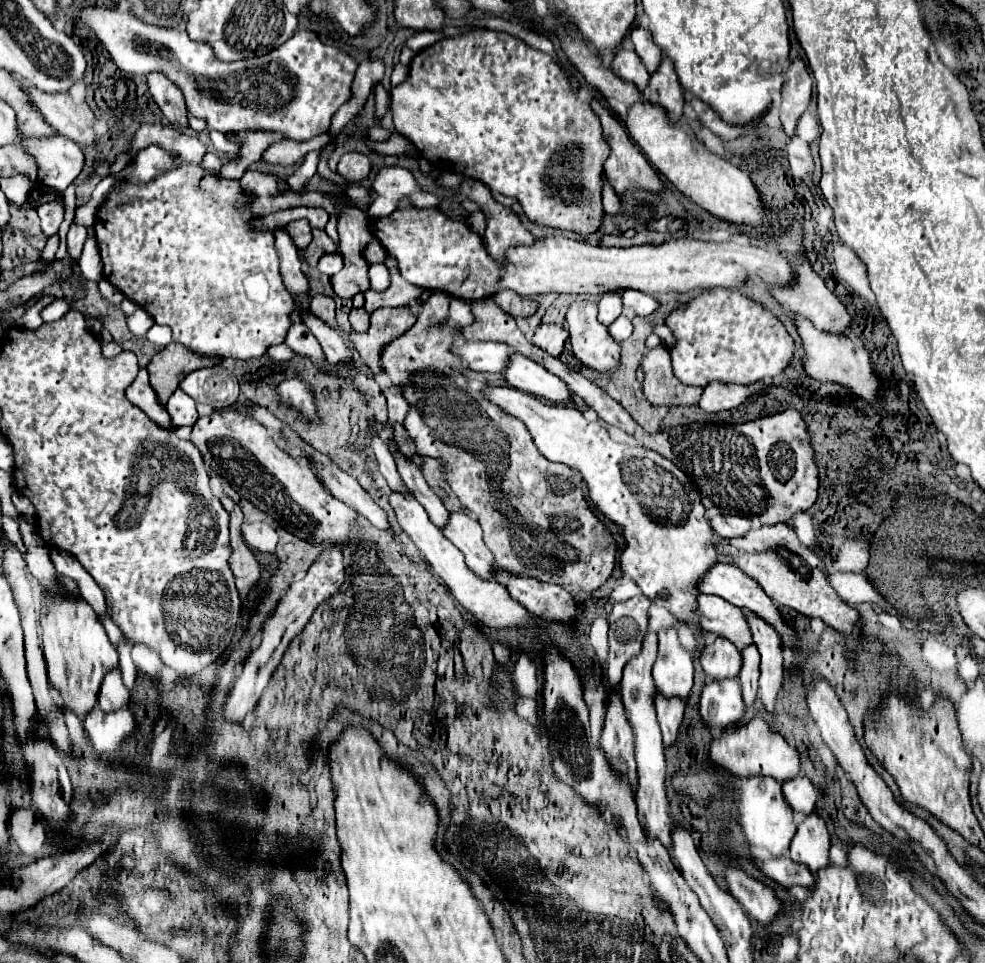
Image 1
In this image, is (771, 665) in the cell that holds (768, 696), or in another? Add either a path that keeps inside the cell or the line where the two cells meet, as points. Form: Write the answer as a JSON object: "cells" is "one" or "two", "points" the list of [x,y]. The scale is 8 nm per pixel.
{"cells":"one","points":[[771,681]]}

